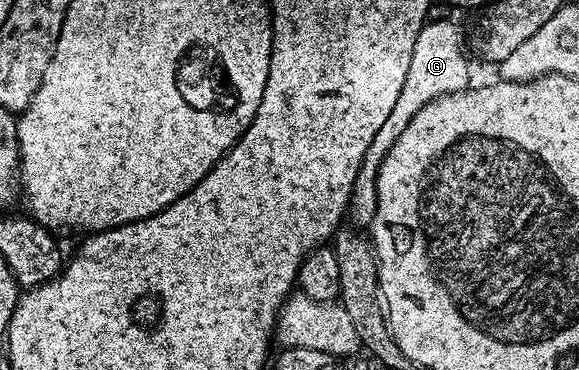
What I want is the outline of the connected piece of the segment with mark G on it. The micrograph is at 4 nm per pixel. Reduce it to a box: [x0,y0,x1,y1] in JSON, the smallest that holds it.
[347,19,471,231]

